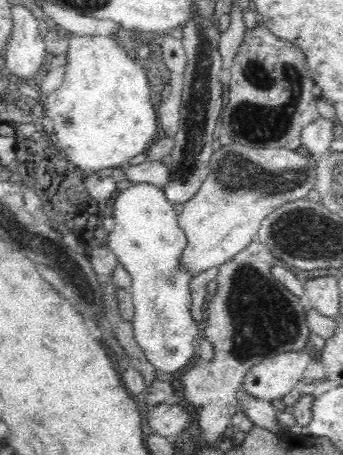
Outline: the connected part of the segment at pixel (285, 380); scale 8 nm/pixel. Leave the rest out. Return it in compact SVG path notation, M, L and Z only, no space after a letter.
M305 349L268 356L245 374L244 390L267 401L280 399L302 380L306 366L313 361Z

